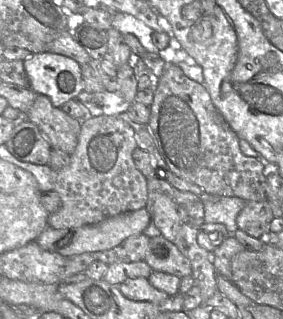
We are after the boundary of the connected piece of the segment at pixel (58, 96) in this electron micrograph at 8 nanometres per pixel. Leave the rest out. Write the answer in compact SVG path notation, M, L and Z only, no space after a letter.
M45 51L32 54L23 64L29 87L47 96L57 108L84 90L81 65L70 57Z

